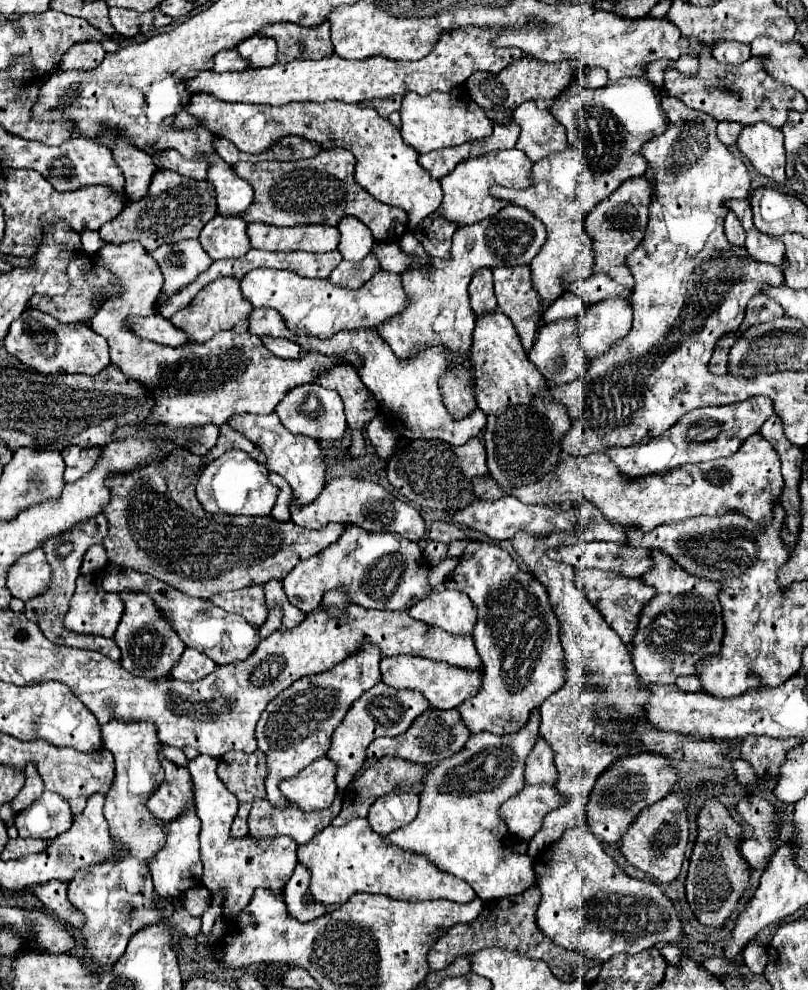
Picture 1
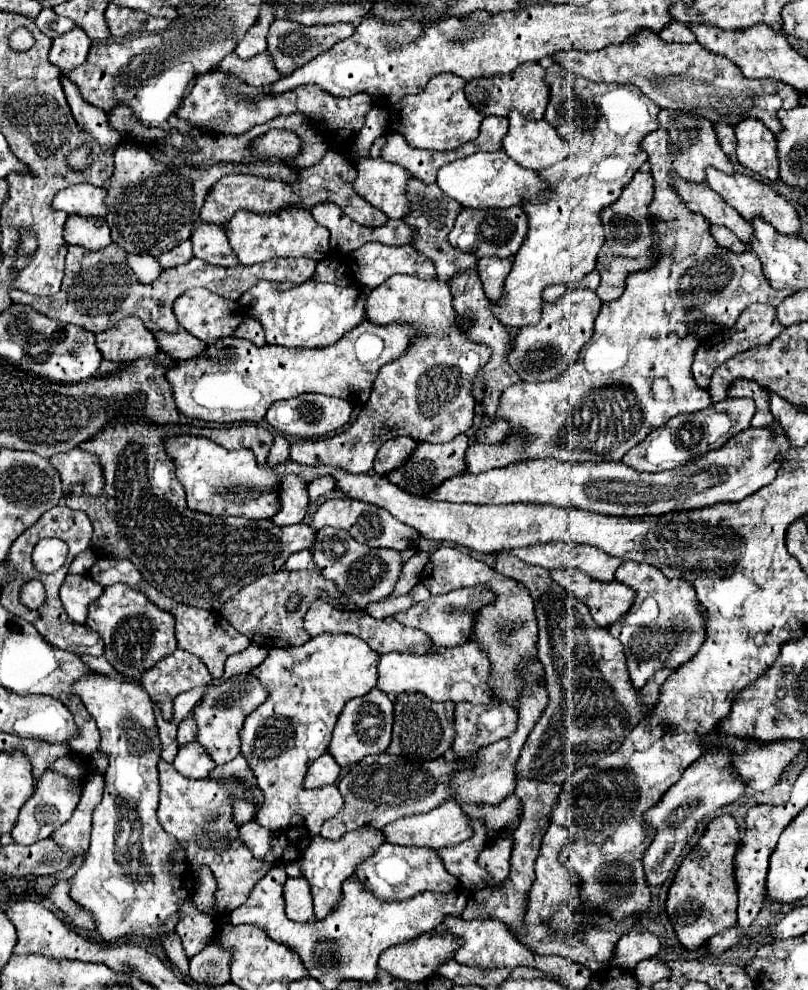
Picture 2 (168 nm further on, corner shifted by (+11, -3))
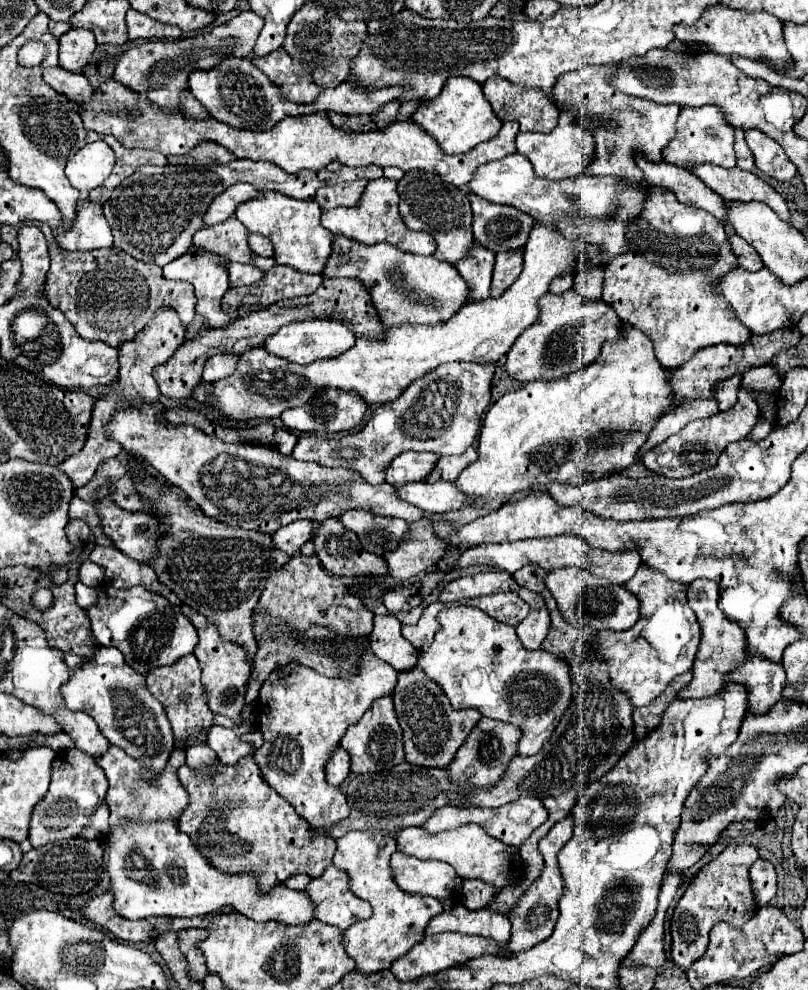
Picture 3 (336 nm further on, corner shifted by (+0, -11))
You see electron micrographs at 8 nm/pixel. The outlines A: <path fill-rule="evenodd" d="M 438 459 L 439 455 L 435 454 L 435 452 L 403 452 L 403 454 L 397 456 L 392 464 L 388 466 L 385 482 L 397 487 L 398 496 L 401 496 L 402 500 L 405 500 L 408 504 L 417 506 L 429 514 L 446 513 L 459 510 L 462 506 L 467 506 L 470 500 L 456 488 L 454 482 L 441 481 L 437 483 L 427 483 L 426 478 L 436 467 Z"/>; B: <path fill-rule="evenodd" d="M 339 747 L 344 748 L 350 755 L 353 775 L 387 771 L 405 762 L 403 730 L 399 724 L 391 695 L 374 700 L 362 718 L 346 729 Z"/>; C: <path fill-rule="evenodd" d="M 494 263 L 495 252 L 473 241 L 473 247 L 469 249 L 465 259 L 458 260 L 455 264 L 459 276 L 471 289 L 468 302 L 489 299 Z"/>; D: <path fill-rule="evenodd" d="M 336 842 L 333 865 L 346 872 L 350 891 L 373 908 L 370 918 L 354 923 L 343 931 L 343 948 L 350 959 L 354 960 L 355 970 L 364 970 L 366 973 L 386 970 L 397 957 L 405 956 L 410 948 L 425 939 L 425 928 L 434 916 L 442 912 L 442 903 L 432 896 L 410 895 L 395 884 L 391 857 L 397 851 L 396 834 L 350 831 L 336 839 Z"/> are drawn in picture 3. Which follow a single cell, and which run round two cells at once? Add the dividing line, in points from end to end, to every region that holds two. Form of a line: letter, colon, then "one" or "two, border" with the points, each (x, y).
A: two, border (425, 481), (404, 482), (397, 487)
B: one
C: one
D: one

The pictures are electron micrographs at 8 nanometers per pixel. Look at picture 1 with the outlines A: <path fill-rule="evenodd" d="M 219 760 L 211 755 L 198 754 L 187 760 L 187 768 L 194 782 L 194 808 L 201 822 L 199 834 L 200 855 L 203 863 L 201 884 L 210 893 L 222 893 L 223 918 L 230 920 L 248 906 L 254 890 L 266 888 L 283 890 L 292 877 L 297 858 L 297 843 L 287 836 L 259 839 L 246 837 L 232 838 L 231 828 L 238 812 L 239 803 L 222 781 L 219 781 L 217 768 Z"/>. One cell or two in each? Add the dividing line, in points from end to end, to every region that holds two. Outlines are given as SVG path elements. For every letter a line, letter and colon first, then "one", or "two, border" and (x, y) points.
A: one

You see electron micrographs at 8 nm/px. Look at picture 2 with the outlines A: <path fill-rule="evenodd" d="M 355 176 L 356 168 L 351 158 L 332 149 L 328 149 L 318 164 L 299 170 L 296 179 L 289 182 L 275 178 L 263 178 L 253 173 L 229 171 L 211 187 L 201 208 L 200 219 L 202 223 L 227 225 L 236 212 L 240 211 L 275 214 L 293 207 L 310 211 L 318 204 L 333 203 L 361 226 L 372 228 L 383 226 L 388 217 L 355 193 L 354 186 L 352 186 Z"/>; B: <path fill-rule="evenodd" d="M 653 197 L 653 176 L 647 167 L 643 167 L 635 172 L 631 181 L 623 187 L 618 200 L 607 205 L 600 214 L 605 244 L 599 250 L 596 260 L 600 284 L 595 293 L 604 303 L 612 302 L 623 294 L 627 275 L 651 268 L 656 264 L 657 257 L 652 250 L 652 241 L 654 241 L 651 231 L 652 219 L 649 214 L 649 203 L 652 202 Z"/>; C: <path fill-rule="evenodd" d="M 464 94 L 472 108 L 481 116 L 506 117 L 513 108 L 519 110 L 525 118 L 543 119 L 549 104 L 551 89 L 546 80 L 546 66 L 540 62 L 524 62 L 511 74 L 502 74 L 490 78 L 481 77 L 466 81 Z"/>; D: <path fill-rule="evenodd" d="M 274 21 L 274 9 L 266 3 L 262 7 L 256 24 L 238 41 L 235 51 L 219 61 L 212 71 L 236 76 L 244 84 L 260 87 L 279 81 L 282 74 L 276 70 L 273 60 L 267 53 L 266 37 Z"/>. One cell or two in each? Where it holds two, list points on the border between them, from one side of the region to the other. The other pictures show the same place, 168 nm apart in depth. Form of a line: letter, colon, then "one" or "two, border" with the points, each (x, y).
A: one
B: one
C: one
D: two, border (265, 51), (248, 59), (243, 59), (234, 53)

